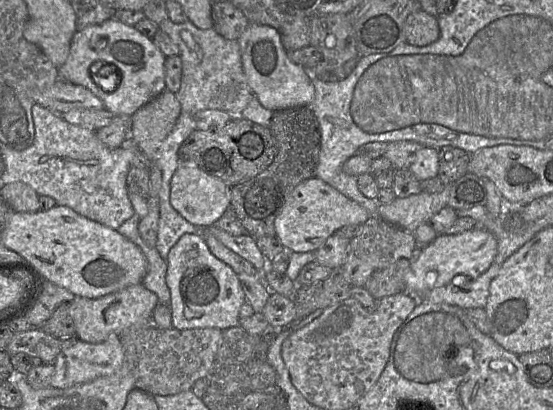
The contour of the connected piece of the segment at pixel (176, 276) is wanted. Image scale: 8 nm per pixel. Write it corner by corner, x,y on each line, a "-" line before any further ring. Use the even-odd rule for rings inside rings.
184,234
172,247
167,259
166,283
171,294
173,328
178,330
218,328
223,331
239,325
239,312
246,302
241,281
230,266
211,253
204,235

